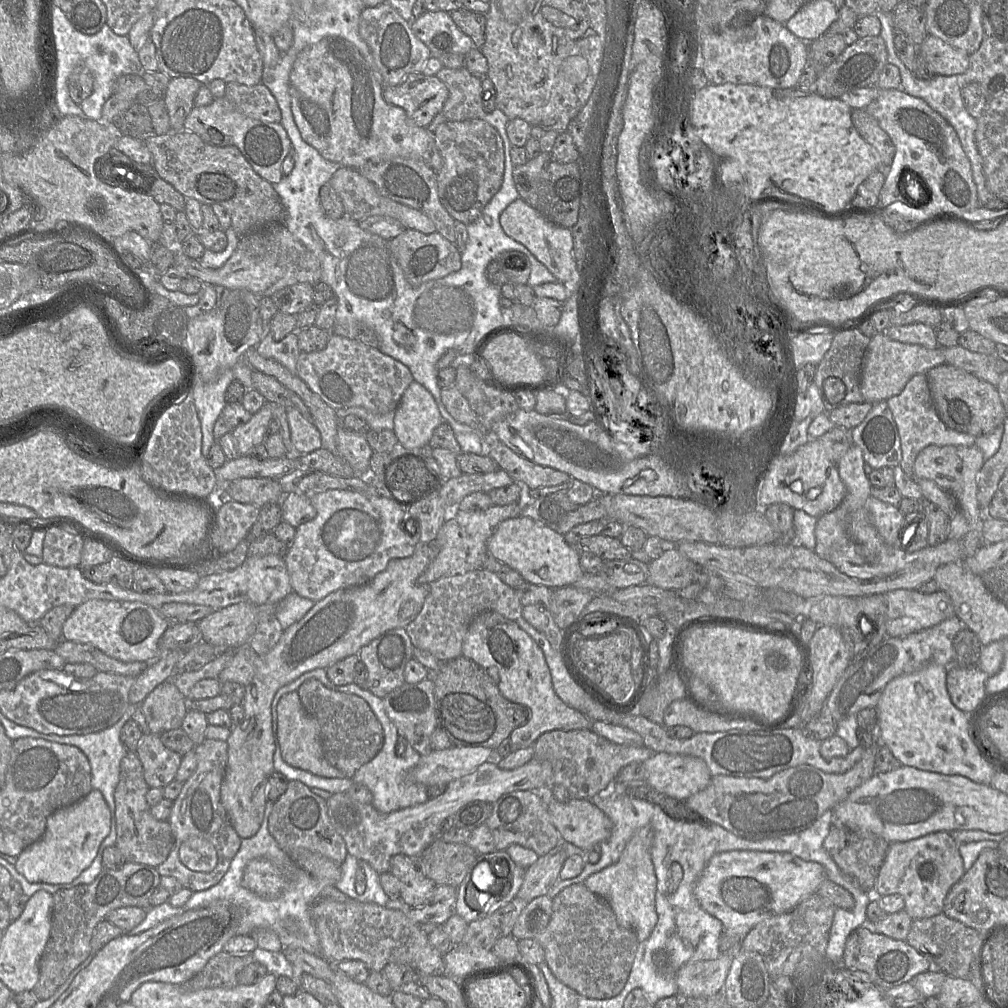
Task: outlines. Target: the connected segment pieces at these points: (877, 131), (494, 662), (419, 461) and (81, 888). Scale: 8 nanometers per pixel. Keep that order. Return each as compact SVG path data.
M853 109L852 123L861 137L879 154L880 169L888 169L895 155L895 146L878 121L864 109Z
M494 611L478 615L469 625L462 656L479 665L492 678L503 697L530 709L530 720L510 734L515 750L533 746L543 733L549 731L591 729L593 721L567 706L555 693L542 649L515 621Z
M411 454L393 458L383 474L393 499L403 505L410 505L434 491L439 491L444 480L428 460Z
M126 862L117 869L103 868L90 884L81 884L53 893L50 935L39 961L39 980L33 991L39 1000L50 998L70 973L90 955L91 938L97 924L109 912L122 907L151 907L151 896L160 885L161 876L155 867Z

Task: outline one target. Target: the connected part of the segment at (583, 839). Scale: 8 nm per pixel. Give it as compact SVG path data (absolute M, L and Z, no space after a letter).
M554 799L548 804L548 812L562 841L582 851L600 853L599 844L612 833L613 823L610 818L589 800L559 802Z

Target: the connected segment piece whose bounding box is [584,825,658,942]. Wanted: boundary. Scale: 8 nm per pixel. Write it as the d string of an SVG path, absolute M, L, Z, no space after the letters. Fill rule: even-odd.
M650 825L639 828L626 844L619 860L605 869L590 875L584 885L604 898L611 906L618 923L632 930L639 942L646 940L658 921L655 896L657 878L651 858L654 831Z

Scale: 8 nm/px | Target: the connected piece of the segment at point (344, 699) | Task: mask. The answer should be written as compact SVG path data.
M314 678L304 681L297 692L305 710L319 723L325 759L347 778L352 779L384 745L384 731L376 715L361 697L329 689Z

